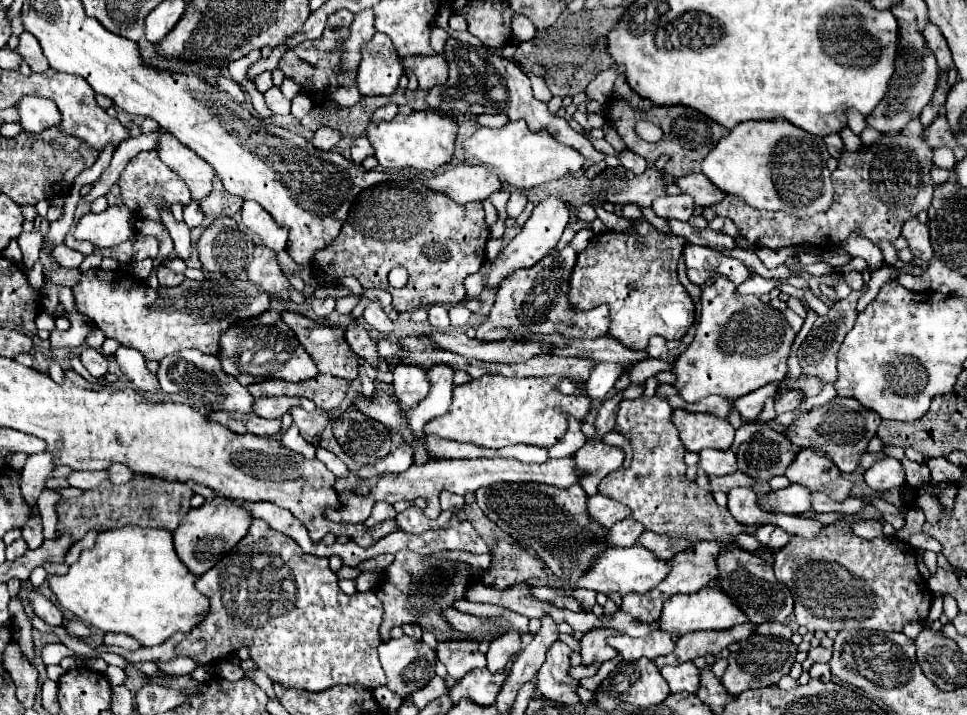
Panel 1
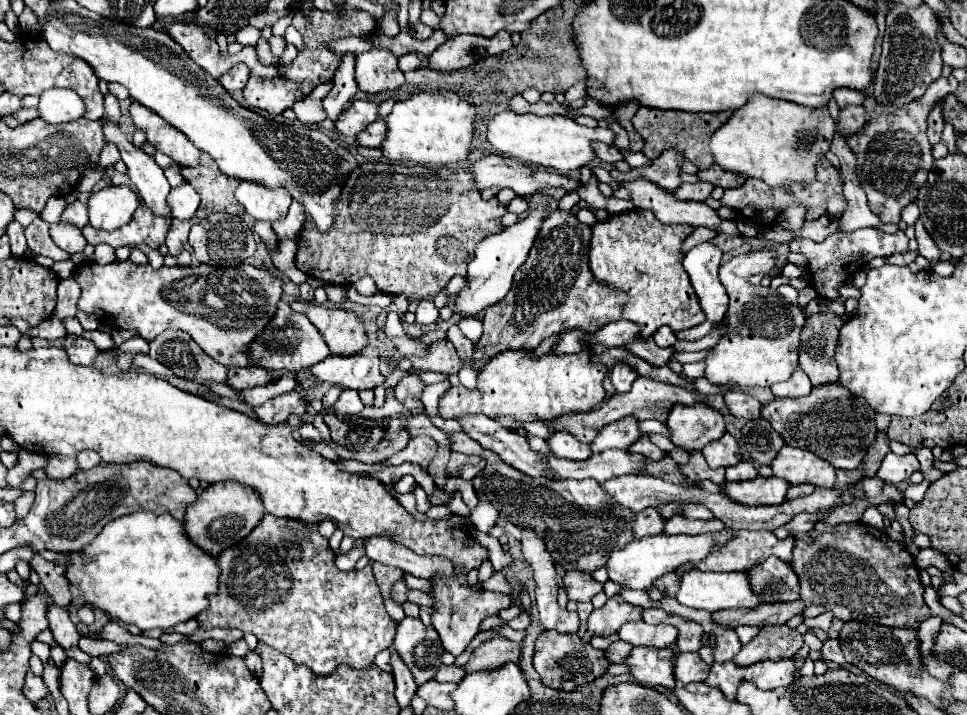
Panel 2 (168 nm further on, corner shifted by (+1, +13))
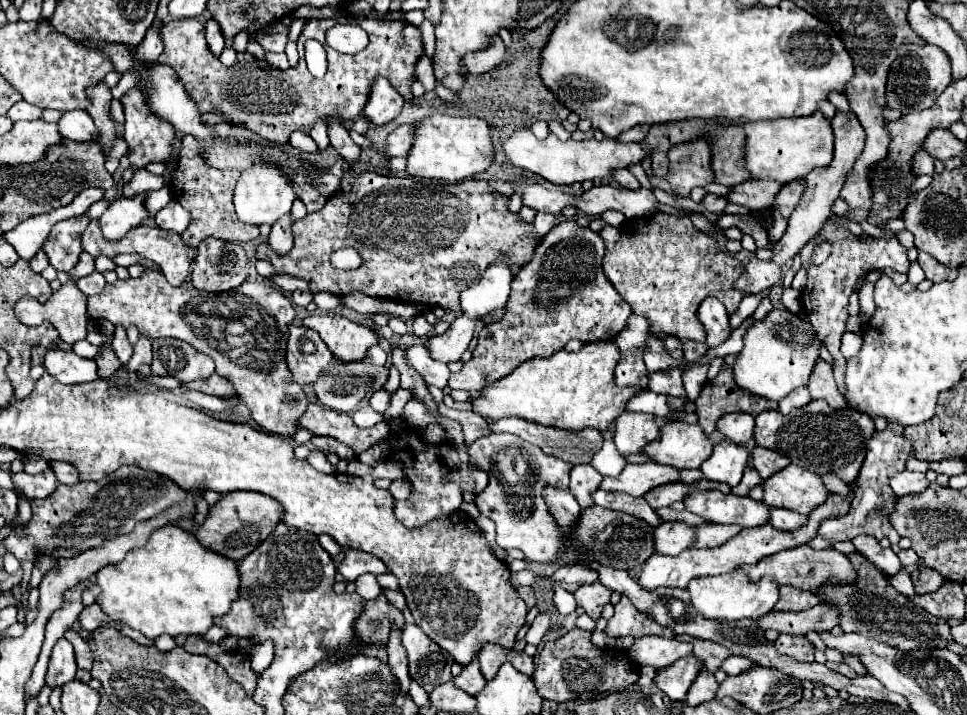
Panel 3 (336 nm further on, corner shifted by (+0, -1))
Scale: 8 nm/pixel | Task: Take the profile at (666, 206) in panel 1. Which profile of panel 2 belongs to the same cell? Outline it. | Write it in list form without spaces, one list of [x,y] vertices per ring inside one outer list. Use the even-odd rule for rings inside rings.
[[[695,182],[695,184],[681,184],[673,196],[679,200],[695,200],[695,202],[703,202],[709,198],[713,190],[713,184],[709,182]]]

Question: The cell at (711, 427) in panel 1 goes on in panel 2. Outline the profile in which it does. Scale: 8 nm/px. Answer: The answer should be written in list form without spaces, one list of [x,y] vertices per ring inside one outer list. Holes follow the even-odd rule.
[[[675,404],[669,412],[667,426],[671,428],[673,434],[671,442],[687,452],[701,450],[703,446],[725,434],[723,416],[707,404],[695,406]]]

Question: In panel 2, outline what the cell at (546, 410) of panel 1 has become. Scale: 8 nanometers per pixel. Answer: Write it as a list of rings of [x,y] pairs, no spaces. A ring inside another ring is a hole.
[[[507,350],[497,356],[493,356],[479,372],[477,386],[473,390],[467,390],[463,386],[451,386],[445,396],[439,400],[439,416],[441,418],[463,418],[463,416],[489,416],[493,420],[499,420],[501,416],[511,416],[515,420],[515,430],[521,430],[525,422],[537,422],[537,420],[555,420],[557,416],[573,414],[573,412],[589,412],[597,408],[603,398],[603,378],[607,370],[599,364],[591,362],[589,350],[581,354],[545,354],[529,358],[523,350]]]

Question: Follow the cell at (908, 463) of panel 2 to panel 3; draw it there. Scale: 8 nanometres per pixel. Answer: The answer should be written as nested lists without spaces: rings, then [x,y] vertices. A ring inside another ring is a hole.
[[[900,472],[896,474],[892,480],[890,480],[890,486],[894,490],[894,494],[898,496],[908,496],[908,494],[916,494],[916,492],[922,492],[930,486],[930,482],[926,480],[924,474],[920,472]]]

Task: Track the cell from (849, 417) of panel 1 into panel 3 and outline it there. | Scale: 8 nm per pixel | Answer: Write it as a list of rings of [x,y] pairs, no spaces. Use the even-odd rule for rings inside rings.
[[[812,400],[804,408],[792,410],[788,416],[780,414],[778,410],[760,412],[756,416],[754,442],[756,446],[764,446],[788,456],[792,464],[802,466],[820,476],[832,472],[844,482],[854,482],[864,462],[866,442],[874,432],[876,428],[868,414],[862,414],[854,408],[834,410],[822,400]]]

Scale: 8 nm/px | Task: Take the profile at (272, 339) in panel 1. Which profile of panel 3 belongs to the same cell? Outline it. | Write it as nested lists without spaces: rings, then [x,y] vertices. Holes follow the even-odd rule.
[[[292,324],[286,360],[290,372],[294,374],[294,382],[298,382],[302,388],[308,388],[328,366],[332,354],[316,330]]]

